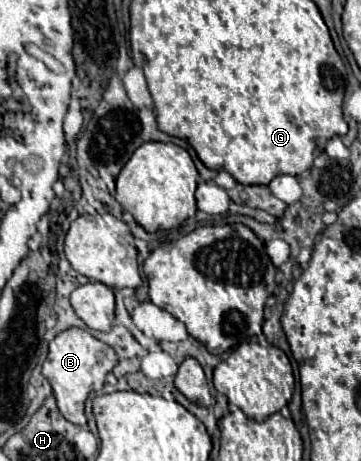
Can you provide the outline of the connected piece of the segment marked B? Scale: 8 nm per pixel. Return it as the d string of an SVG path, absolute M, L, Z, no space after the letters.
M69 328L69 330L57 334L55 340L49 342L49 356L43 362L43 376L53 386L57 406L69 422L73 422L81 428L87 426L85 400L87 400L89 392L93 390L93 366L97 366L97 364L115 366L119 362L117 358L119 356L115 354L115 350L109 344L97 340L95 336L89 334L89 330L83 330L83 328Z

